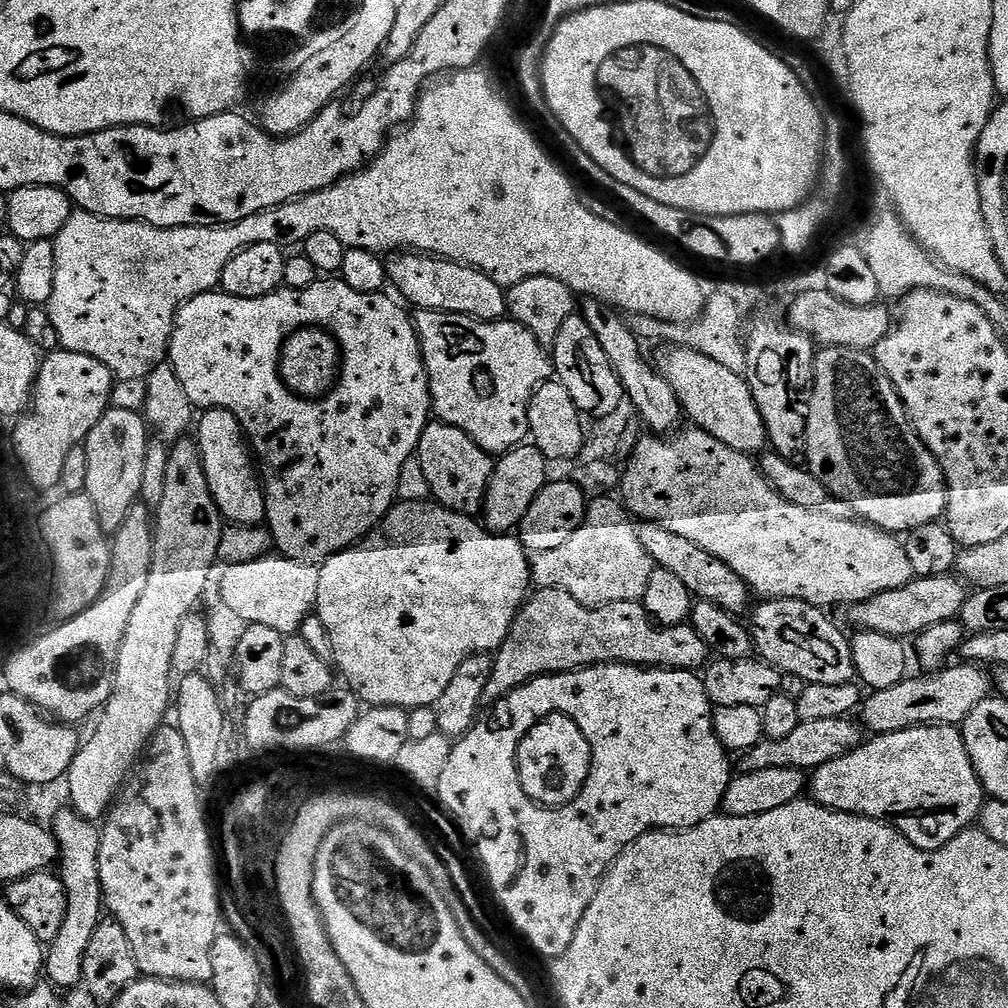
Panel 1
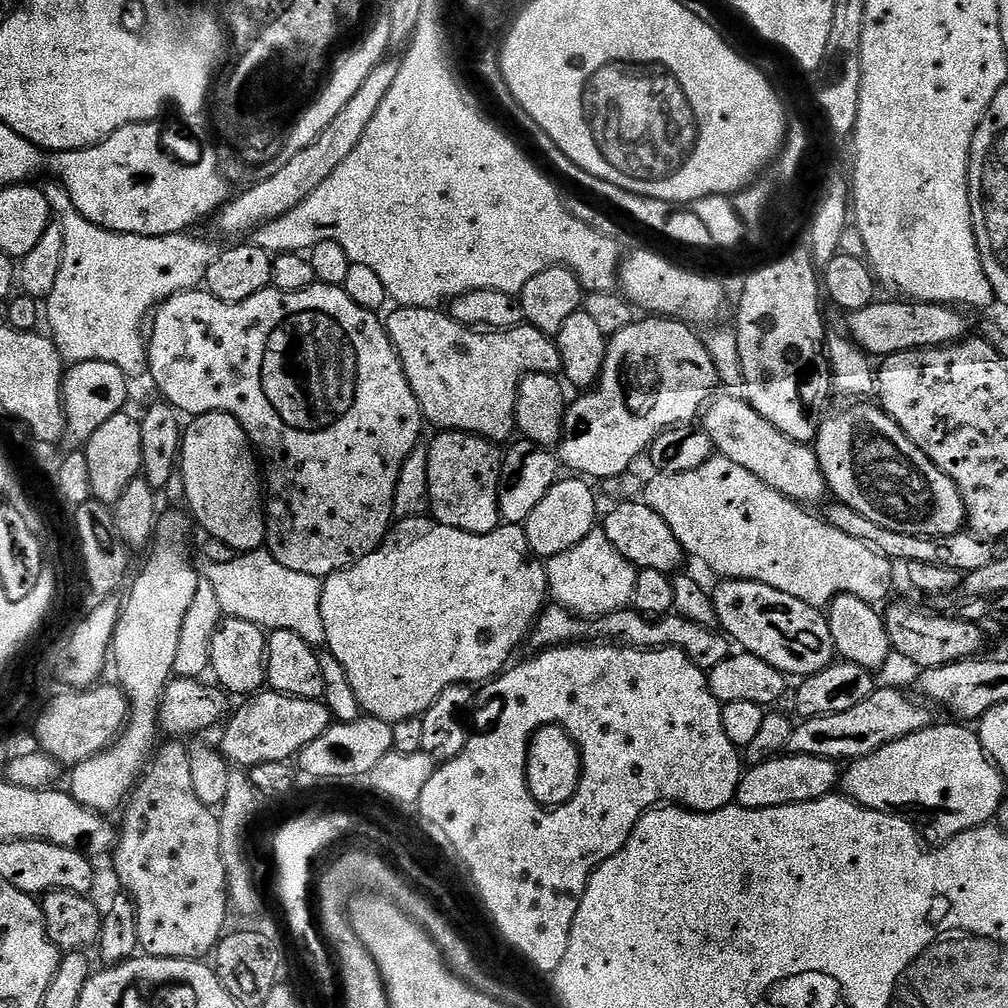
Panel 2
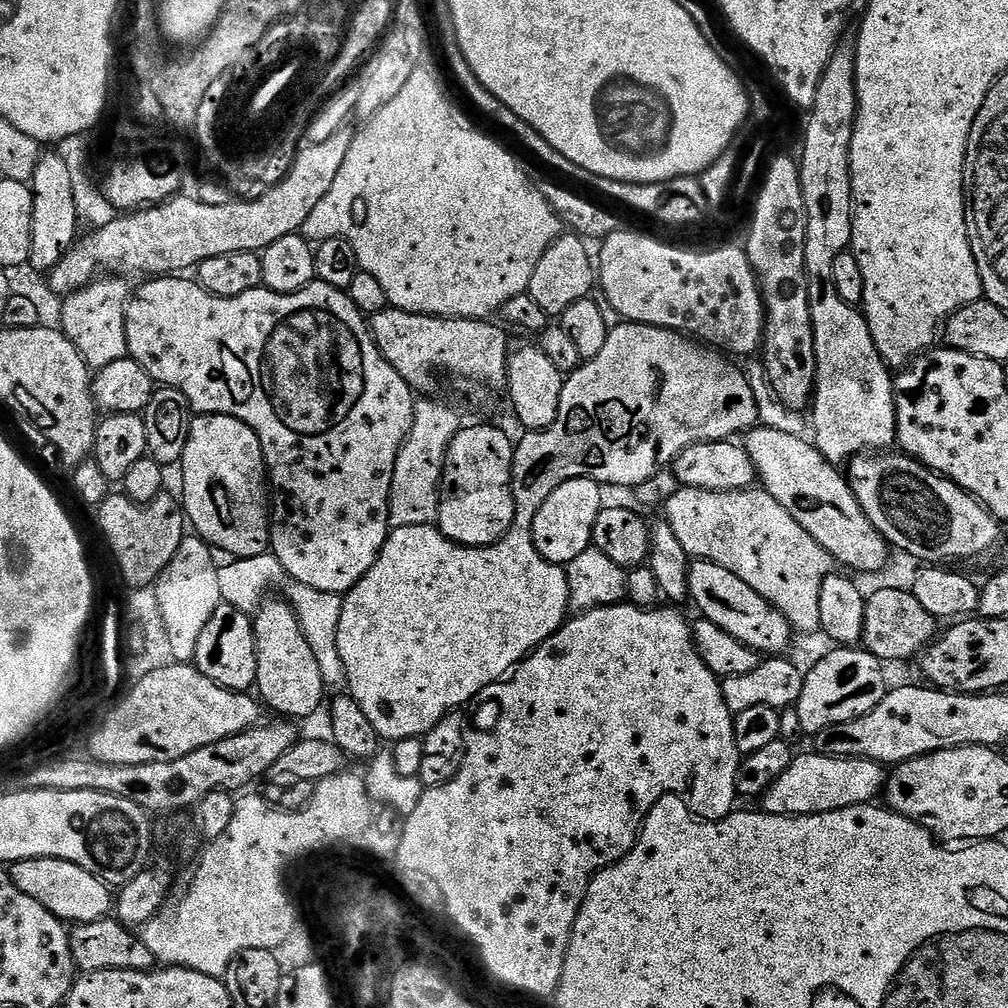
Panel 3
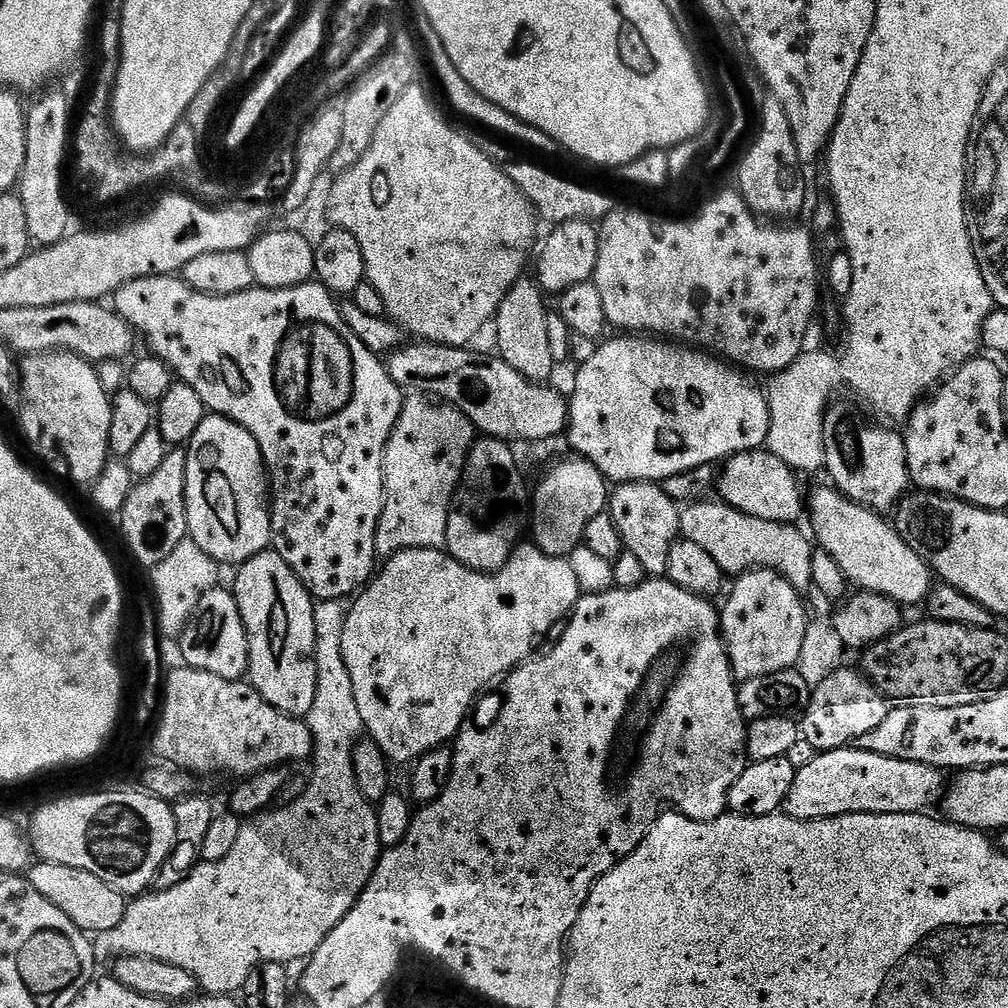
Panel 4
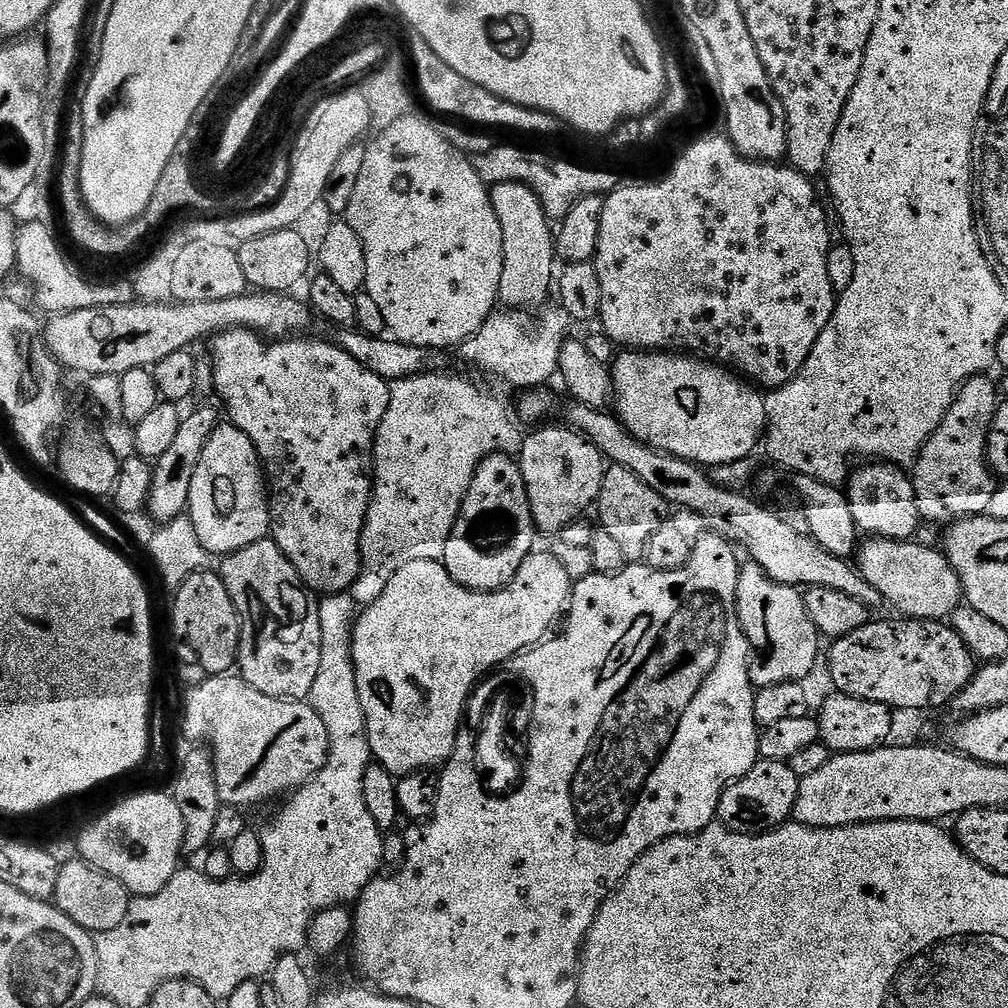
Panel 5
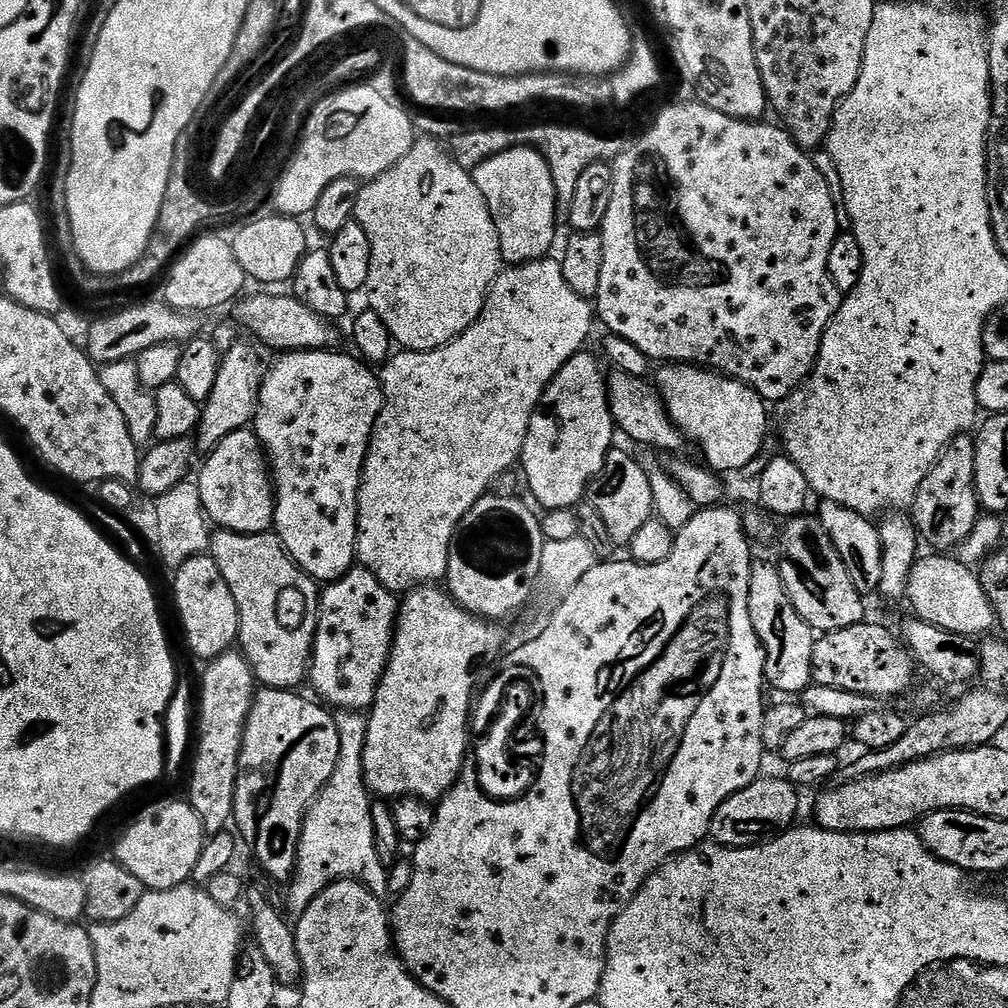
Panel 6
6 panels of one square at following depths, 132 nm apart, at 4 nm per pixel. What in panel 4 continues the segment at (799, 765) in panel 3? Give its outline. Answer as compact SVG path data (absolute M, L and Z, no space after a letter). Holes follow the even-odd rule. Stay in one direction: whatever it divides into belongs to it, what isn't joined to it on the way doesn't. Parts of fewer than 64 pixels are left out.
M845 746L813 756L806 766L796 769L796 777L790 792L784 799L783 811L796 820L825 820L831 816L854 814L855 812L877 812L878 814L902 814L903 812L924 812L931 804L941 803L946 788L941 769L931 764L919 764L899 760L886 754L869 752L867 747Z

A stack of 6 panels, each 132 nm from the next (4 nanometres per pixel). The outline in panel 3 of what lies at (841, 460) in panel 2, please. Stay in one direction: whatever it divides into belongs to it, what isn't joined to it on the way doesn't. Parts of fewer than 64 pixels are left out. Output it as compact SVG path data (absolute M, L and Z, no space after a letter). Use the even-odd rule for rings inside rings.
M885 450L879 454L857 456L847 465L846 476L866 518L870 518L872 525L882 533L895 551L897 548L898 551L920 560L916 562L944 566L952 562L948 560L972 560L975 556L990 551L1000 540L1001 521L994 519L979 500L975 500L970 493L959 488L953 480L933 472L931 468L907 454Z

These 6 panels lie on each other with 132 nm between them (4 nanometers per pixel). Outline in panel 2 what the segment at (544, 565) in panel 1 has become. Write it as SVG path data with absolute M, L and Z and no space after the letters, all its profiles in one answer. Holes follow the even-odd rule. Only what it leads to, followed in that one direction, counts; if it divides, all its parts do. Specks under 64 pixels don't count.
M593 530L590 534L586 534L586 538L582 538L582 542L578 542L578 546L557 556L547 557L546 567L548 569L549 597L559 607L571 612L573 616L581 618L609 616L615 612L625 611L632 603L638 569L626 558L622 558L622 554L618 554L618 550L614 550L614 546L610 546L610 538L606 538L606 534L602 530Z

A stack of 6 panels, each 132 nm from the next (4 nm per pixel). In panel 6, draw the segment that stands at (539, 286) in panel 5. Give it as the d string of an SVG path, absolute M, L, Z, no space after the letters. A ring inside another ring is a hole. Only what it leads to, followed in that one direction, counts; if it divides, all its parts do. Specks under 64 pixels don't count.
M531 146L505 148L502 154L494 154L471 174L486 198L490 218L494 218L504 264L515 266L545 259L556 244L558 209L554 178L540 149Z

